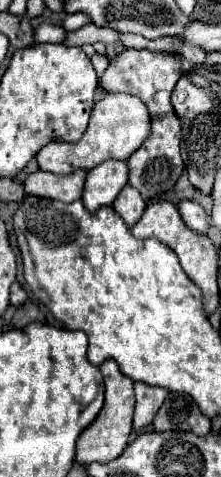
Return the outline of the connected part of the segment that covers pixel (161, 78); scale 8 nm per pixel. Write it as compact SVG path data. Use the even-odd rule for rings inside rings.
M124 49L114 57L110 67L98 81L100 87L104 87L106 91L122 91L122 93L132 93L132 95L140 97L142 103L150 111L152 135L146 139L144 147L140 147L128 159L130 185L140 191L144 201L152 201L160 193L172 189L184 169L184 163L180 157L180 119L176 117L174 107L170 103L170 93L172 93L176 81L180 79L180 75L182 75L182 65L174 53Z

